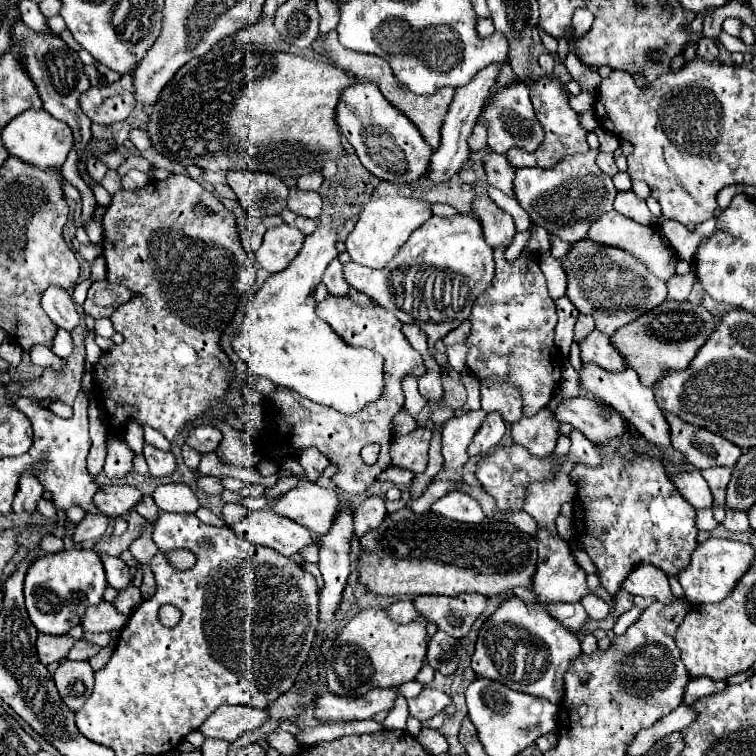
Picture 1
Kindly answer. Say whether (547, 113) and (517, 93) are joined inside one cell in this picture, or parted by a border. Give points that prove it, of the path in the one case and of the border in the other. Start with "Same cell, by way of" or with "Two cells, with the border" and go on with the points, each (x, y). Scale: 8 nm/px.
Two cells, with the border (506, 155), (506, 152), (514, 148), (535, 152), (543, 144), (545, 132), (534, 112), (529, 95), (530, 88)

